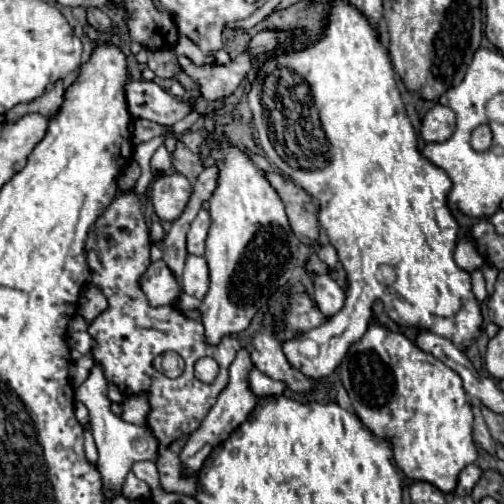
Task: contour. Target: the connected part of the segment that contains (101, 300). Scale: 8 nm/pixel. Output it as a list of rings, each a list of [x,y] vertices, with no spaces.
[[[88,283],[84,287],[84,293],[80,297],[80,307],[78,307],[78,313],[90,323],[96,315],[100,315],[104,309],[108,307],[106,303],[106,297],[102,295],[102,291],[98,291],[98,287],[94,287],[92,283]]]

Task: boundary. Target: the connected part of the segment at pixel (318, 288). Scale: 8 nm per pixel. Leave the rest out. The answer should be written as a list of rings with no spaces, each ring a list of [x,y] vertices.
[[[316,275],[314,277],[314,297],[316,297],[316,305],[318,309],[330,319],[332,315],[336,315],[346,301],[346,293],[332,281],[330,275]]]

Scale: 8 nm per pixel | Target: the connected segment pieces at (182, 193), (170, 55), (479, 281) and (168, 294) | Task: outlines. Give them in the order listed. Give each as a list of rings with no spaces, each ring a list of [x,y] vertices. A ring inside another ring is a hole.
[[[180,173],[158,177],[150,187],[150,201],[154,205],[156,215],[162,221],[178,219],[190,199],[190,191],[192,183]]]
[[[148,51],[148,67],[158,75],[172,79],[182,67],[178,67],[178,53],[176,51]]]
[[[482,269],[472,271],[472,291],[478,301],[486,299],[486,285],[484,285],[484,277],[482,277]]]
[[[154,261],[146,269],[146,273],[140,279],[142,291],[146,293],[150,305],[160,307],[160,305],[170,305],[178,299],[180,295],[180,283],[174,279],[174,273],[166,267],[166,263]]]

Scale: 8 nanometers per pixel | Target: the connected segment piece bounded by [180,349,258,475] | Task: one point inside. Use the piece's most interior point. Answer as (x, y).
(234, 404)

